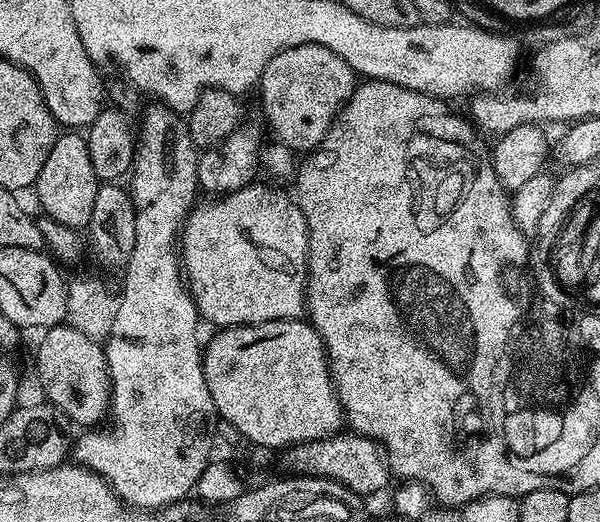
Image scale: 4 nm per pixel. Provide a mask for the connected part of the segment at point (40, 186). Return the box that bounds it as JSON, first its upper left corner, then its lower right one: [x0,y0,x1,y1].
[33,133,101,229]

